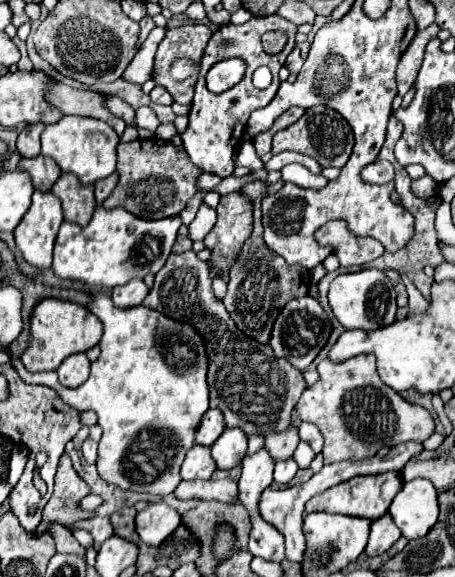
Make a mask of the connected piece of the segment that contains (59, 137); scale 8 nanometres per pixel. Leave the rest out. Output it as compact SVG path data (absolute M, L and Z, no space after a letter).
M65 116L59 122L49 124L41 134L41 154L53 158L61 172L75 174L81 184L95 184L97 180L107 178L115 172L117 144L119 136L109 124L81 116Z

